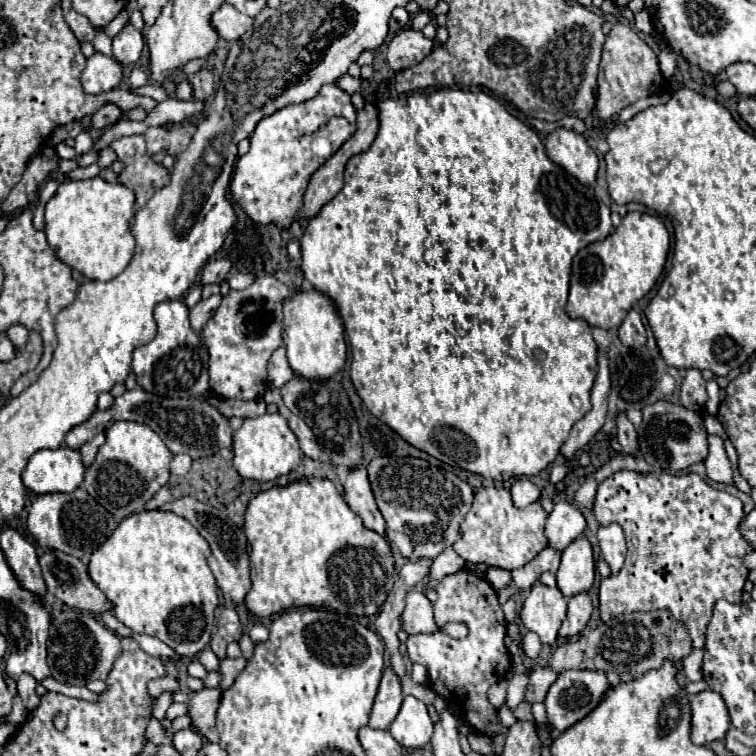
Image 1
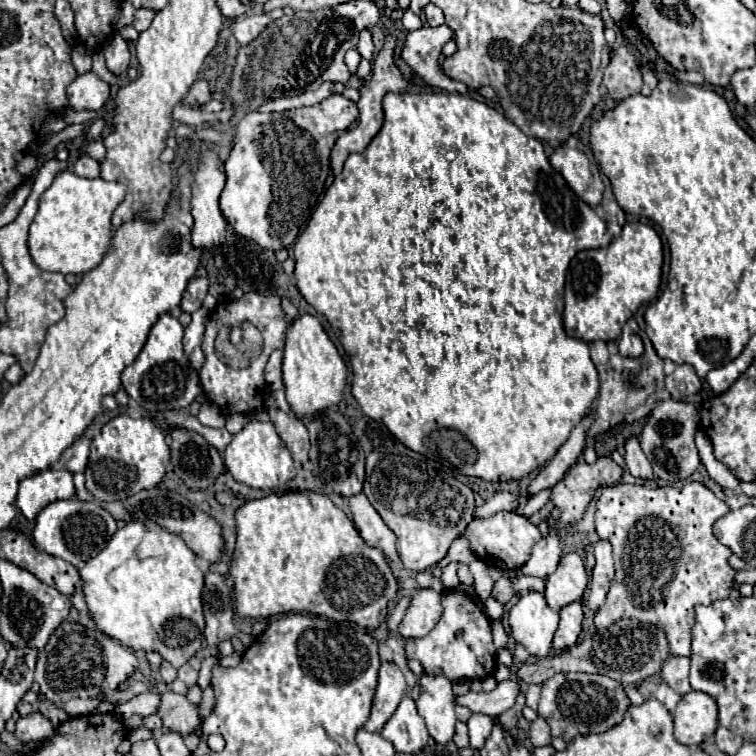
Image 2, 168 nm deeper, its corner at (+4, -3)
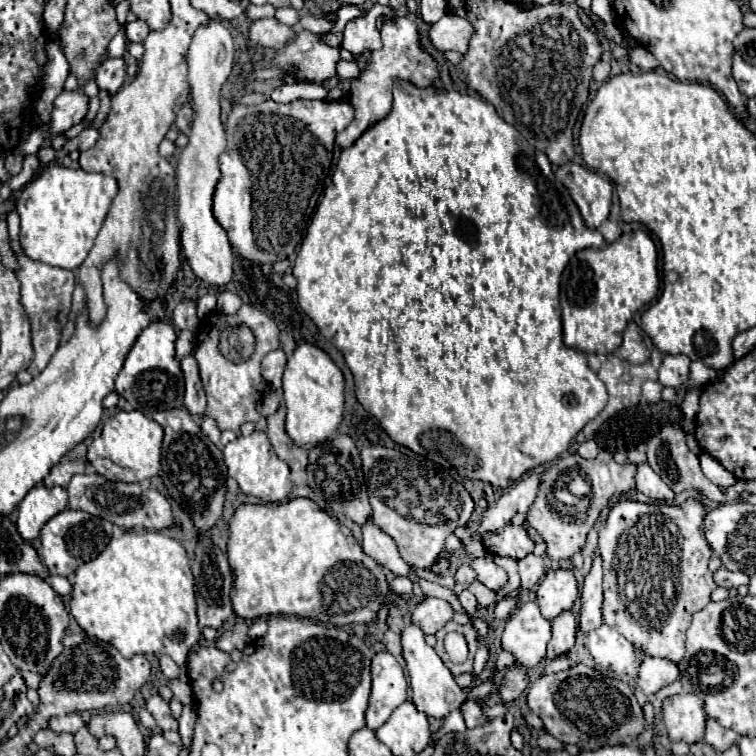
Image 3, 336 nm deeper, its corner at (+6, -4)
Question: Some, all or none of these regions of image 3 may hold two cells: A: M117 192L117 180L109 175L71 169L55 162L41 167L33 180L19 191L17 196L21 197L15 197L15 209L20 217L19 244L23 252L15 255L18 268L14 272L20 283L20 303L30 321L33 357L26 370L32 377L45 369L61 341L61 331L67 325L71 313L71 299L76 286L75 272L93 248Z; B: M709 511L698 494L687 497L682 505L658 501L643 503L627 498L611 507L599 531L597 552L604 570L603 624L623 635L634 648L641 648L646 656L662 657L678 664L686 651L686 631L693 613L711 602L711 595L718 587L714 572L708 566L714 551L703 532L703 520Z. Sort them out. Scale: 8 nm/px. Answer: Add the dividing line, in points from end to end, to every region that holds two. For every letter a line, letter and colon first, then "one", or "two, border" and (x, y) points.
A: two, border (22, 254), (24, 253), (34, 260), (66, 268), (74, 272)
B: one

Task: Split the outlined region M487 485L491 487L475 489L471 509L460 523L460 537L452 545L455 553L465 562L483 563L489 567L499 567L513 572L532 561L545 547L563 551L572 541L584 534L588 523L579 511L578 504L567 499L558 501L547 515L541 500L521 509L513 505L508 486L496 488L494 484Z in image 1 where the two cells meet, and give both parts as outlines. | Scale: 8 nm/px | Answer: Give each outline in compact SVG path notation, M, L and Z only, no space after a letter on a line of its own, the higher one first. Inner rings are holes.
M494 484L487 485L491 487L485 487L485 489L478 489L477 487L475 489L471 509L464 515L463 522L460 523L460 537L453 543L452 548L465 562L483 563L489 567L499 567L513 572L515 569L524 567L527 562L532 561L537 554L548 546L548 540L545 536L547 511L543 508L541 500L535 501L522 509L515 507L508 486L496 488Z
M564 499L554 503L545 524L545 536L548 546L563 551L572 541L584 534L588 525L578 504Z

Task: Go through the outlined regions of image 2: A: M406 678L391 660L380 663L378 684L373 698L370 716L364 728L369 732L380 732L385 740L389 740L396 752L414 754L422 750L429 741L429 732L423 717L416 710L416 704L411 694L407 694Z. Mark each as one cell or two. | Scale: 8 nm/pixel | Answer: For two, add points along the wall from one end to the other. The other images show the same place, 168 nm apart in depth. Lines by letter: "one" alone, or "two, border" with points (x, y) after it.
A: two, border (406, 693), (393, 712), (379, 730)

